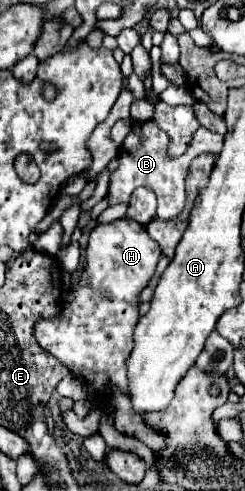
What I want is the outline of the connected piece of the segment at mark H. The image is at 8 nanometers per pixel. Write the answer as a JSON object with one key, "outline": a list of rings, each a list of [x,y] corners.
{"outline":[[[120,218],[108,224],[96,224],[86,246],[86,268],[84,276],[80,278],[80,286],[78,290],[68,294],[68,300],[58,316],[36,322],[34,336],[38,344],[46,352],[56,356],[62,364],[66,364],[72,374],[82,376],[86,372],[106,372],[110,376],[110,382],[116,384],[124,394],[128,394],[124,362],[128,358],[128,352],[132,350],[132,332],[138,322],[138,294],[152,278],[160,254],[160,246],[148,236],[146,228],[142,224],[136,224],[134,220]]]}

